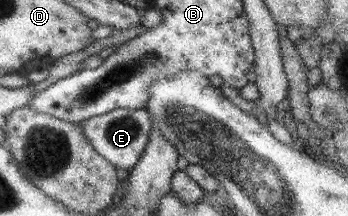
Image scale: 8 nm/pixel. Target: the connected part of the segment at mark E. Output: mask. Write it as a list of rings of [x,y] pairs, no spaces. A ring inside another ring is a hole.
[[[114,109],[106,114],[92,116],[82,122],[82,137],[100,157],[118,168],[131,169],[140,158],[148,142],[150,119],[142,109]]]

